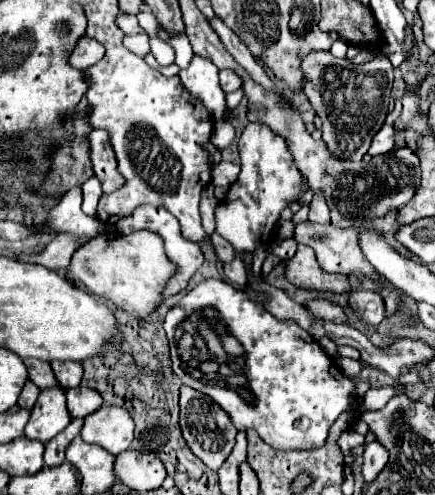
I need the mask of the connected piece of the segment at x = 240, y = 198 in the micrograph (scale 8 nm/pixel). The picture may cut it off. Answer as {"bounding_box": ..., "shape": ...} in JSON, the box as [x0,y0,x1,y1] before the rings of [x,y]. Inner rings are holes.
{"bounding_box":[217,124,303,286],"shape":[[[247,124],[239,138],[239,156],[241,156],[241,174],[237,182],[231,184],[229,192],[217,206],[217,232],[229,240],[237,252],[237,258],[225,264],[225,276],[235,286],[247,284],[245,264],[241,262],[243,252],[253,252],[257,246],[273,240],[273,230],[281,212],[299,198],[303,192],[303,176],[295,168],[293,156],[285,140],[271,132],[267,124]]]}

